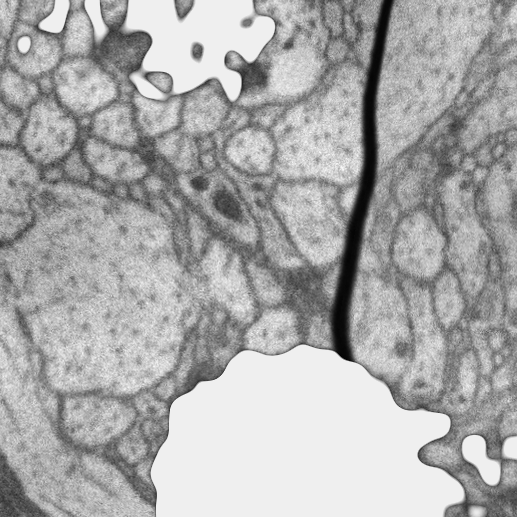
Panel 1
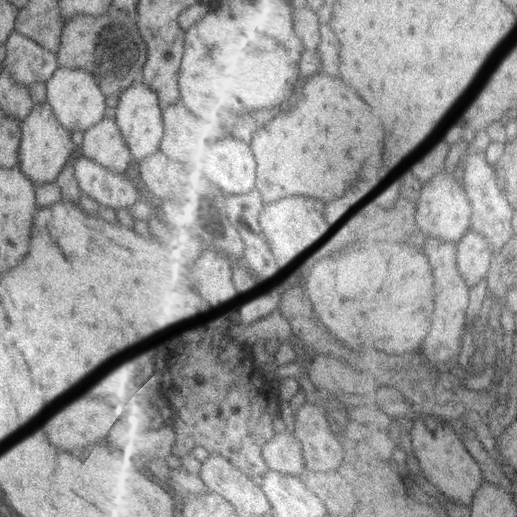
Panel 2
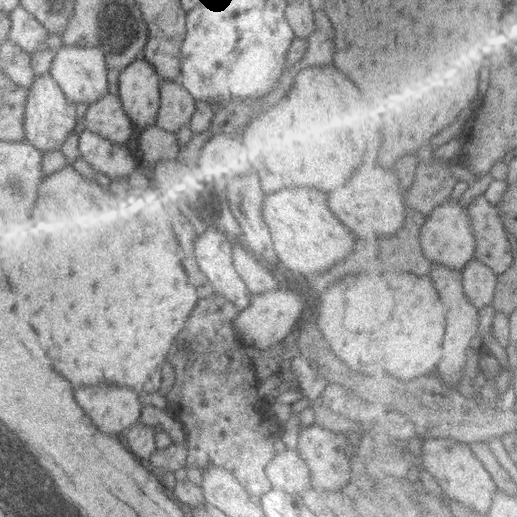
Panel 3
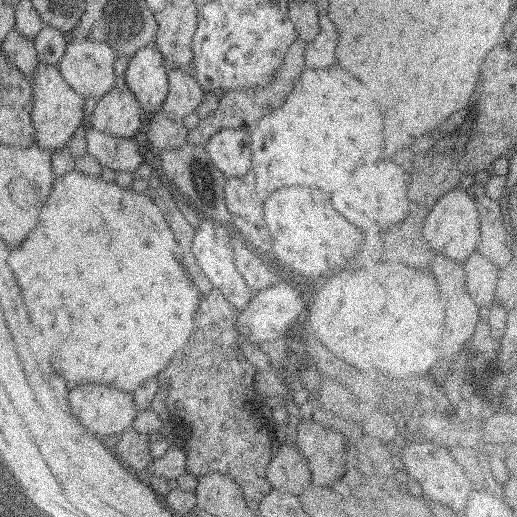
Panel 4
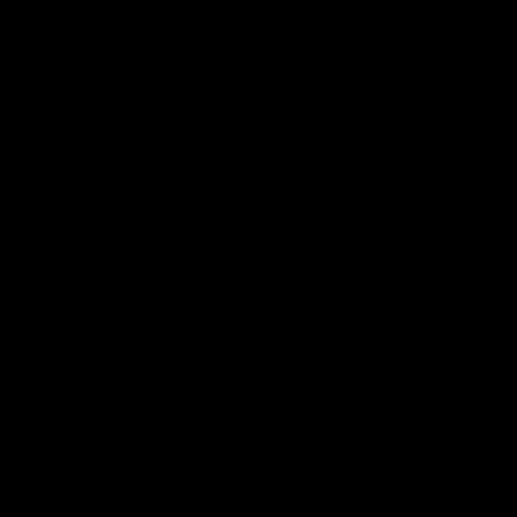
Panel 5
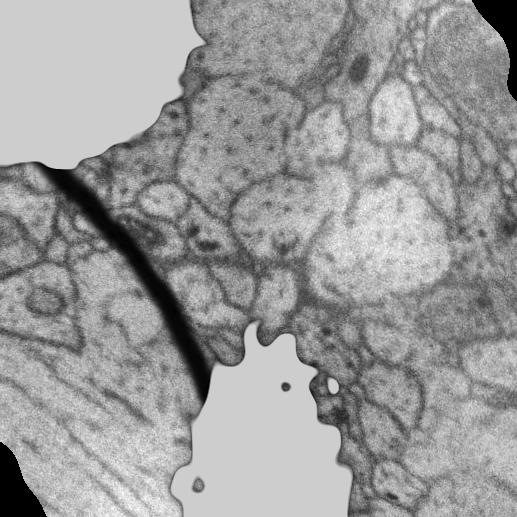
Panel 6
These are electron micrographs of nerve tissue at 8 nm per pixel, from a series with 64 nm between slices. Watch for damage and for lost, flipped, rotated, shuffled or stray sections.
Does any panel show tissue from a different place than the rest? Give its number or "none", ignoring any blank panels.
none

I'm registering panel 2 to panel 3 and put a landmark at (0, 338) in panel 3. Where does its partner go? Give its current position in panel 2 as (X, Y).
(3, 371)

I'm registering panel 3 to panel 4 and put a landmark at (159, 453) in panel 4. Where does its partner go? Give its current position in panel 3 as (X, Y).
(166, 442)

